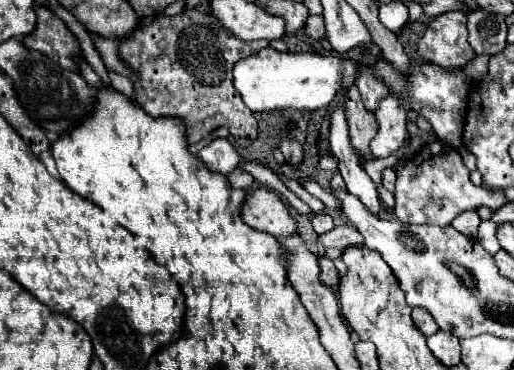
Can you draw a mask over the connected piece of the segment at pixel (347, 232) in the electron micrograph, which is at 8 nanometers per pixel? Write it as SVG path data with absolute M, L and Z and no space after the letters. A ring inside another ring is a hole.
M335 226L331 232L319 236L319 240L323 246L333 246L339 250L345 250L349 246L363 246L363 238L357 234L357 230L353 230L353 226Z

